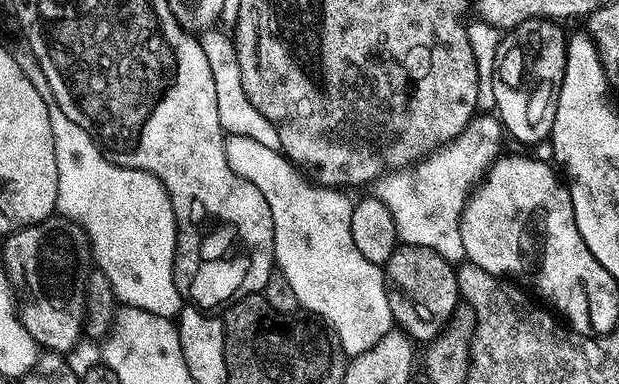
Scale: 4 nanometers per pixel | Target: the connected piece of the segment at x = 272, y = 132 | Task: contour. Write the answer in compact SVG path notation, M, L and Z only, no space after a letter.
M208 30L201 35L200 39L204 55L208 57L208 66L212 69L212 83L216 85L216 114L220 114L223 133L240 138L252 138L272 150L281 149L278 127L268 122L268 118L264 118L264 114L260 114L256 106L252 106L248 94L244 94L240 62L233 39L222 30Z

